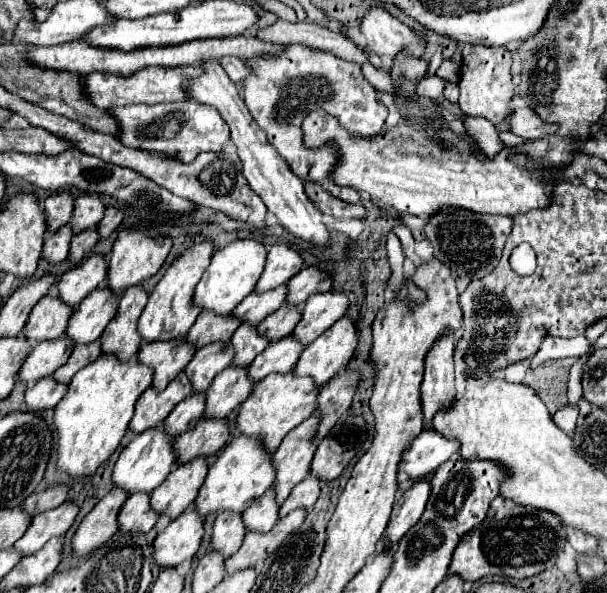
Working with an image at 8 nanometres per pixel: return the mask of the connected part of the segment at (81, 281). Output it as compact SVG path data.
M91 255L89 259L85 259L85 263L69 269L57 283L61 301L69 307L79 305L93 289L99 287L99 283L103 283L103 277L107 277L105 265L105 257Z

